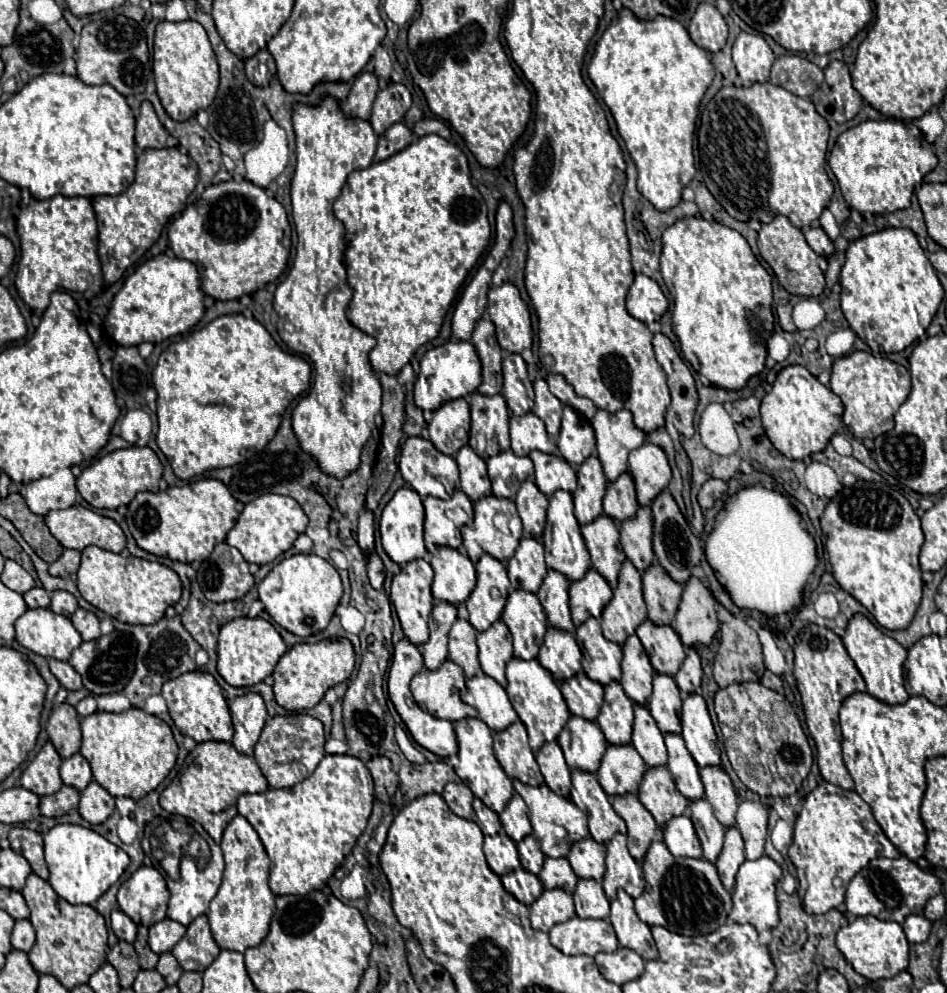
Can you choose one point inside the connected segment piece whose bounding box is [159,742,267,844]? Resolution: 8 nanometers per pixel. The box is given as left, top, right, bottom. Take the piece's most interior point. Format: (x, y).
(207, 792)

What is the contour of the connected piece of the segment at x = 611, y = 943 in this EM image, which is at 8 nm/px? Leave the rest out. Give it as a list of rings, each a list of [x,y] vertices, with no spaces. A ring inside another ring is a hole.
[[[579,916],[555,924],[549,930],[549,938],[563,954],[595,956],[597,952],[613,952],[619,946],[611,922]]]

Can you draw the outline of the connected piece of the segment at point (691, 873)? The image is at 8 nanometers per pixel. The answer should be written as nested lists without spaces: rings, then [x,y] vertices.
[[[653,842],[643,858],[643,872],[645,872],[645,892],[635,900],[635,910],[639,918],[649,924],[649,926],[663,926],[671,932],[685,934],[685,936],[697,936],[697,934],[707,934],[719,928],[721,924],[727,922],[727,916],[733,908],[731,904],[731,894],[723,888],[717,868],[709,860],[701,858],[677,858],[673,856],[663,842]]]

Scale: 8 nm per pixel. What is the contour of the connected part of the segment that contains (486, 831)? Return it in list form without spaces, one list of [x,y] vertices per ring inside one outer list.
[[[479,798],[473,800],[473,808],[475,808],[476,823],[481,826],[483,834],[485,836],[498,834],[499,828],[501,828],[499,816],[493,810],[489,810]]]

